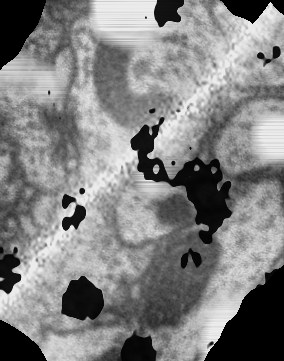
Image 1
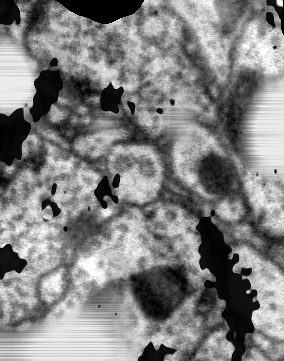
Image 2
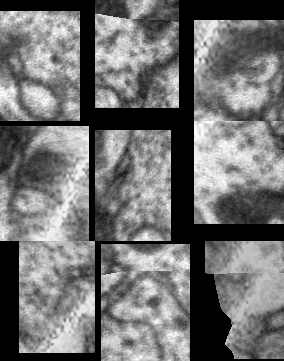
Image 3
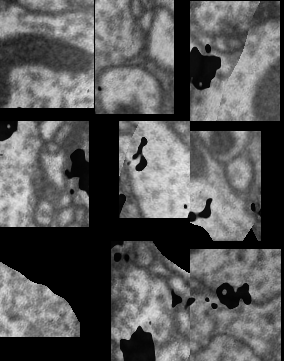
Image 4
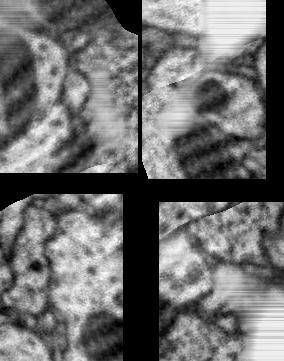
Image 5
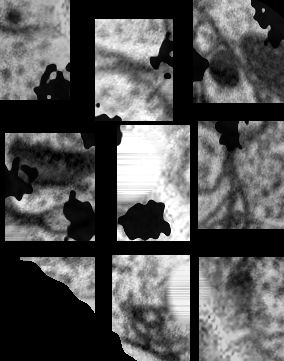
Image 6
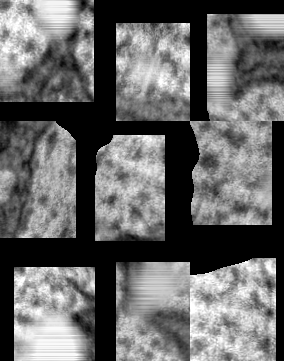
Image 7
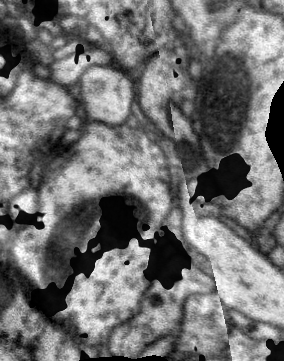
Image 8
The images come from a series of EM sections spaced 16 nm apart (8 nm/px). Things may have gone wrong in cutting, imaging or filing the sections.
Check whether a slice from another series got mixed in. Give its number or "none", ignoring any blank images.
7

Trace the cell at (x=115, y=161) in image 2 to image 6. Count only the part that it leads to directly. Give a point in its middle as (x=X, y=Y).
(x=202, y=155)

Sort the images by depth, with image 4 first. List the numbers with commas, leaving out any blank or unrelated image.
4, 1, 3, 8, 6, 5, 2

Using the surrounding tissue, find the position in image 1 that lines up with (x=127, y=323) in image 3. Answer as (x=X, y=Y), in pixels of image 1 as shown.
(x=283, y=66)

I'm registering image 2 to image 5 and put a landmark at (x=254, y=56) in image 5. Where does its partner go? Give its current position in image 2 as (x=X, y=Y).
(x=159, y=196)

